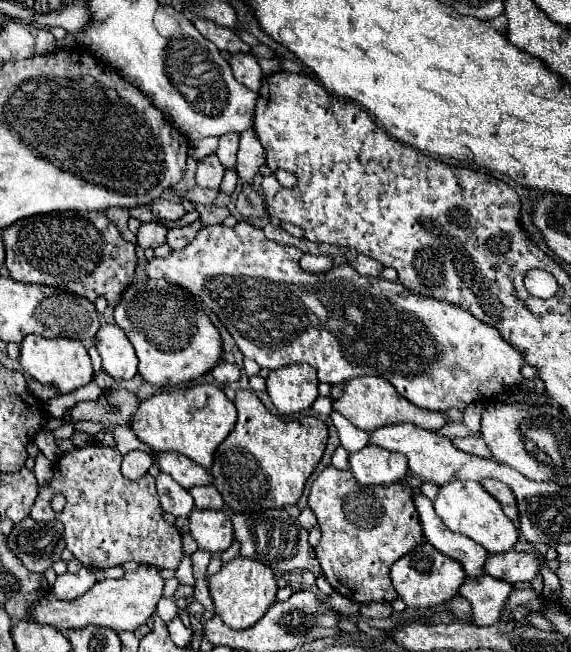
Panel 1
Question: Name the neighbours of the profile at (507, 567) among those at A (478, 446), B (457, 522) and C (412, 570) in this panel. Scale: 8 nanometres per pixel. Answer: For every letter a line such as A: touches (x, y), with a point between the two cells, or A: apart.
A: apart
B: touches (501, 552)
C: apart

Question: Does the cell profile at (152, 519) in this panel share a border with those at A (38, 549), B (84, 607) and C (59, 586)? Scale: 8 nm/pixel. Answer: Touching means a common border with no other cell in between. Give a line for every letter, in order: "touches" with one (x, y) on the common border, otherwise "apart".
A: touches (49, 520)
B: touches (150, 564)
C: touches (89, 567)

